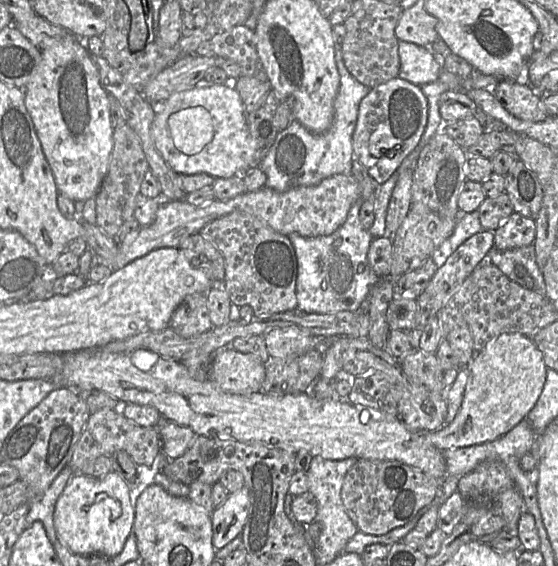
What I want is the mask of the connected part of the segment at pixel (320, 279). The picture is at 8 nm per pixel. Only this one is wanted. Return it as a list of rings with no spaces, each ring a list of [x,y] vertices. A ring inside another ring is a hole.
[[[361,197],[356,200],[351,206],[345,222],[330,235],[304,237],[297,233],[291,233],[287,236],[295,249],[298,264],[297,309],[317,314],[357,311],[369,297],[372,288],[382,279],[369,267],[368,251],[373,237],[360,223],[359,212],[362,203]]]

